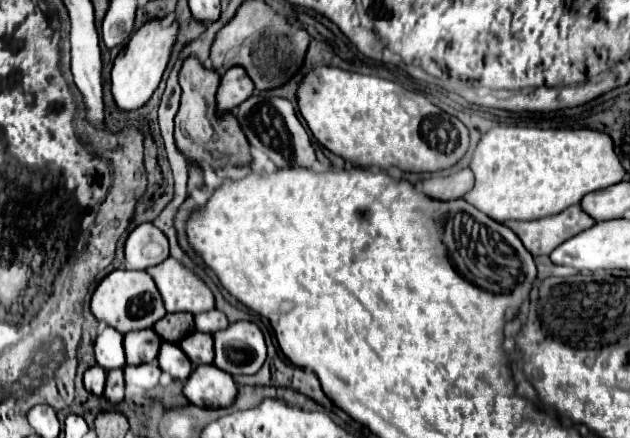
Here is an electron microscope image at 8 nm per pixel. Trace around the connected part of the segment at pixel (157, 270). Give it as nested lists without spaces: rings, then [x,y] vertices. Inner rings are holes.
[[[168,257],[160,265],[146,269],[154,279],[168,313],[206,313],[214,309],[212,291],[184,265]]]

